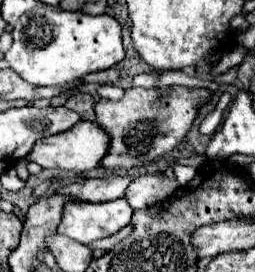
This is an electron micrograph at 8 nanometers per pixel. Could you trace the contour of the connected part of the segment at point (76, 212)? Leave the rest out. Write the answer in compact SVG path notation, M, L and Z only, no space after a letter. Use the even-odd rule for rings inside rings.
M114 199L108 203L66 203L58 233L88 245L90 241L114 235L130 223L130 217L132 207L126 199Z

